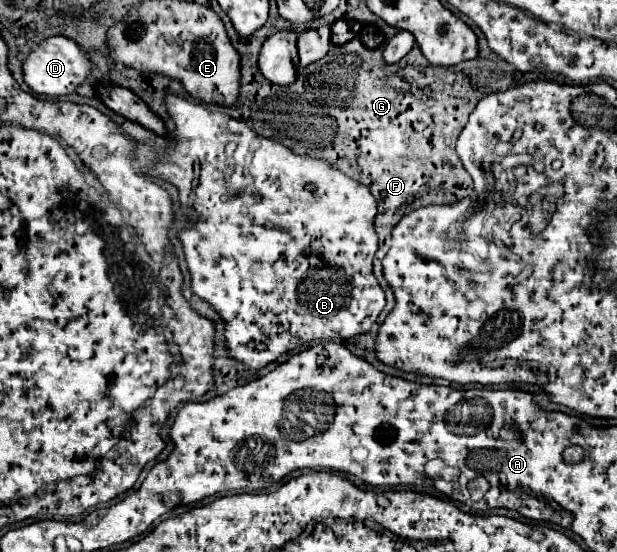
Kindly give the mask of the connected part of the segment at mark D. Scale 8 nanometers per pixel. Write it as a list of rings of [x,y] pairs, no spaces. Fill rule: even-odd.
[[[59,35],[43,39],[33,51],[29,51],[27,57],[23,59],[21,71],[23,71],[23,81],[31,87],[33,93],[61,97],[73,93],[77,85],[91,75],[91,67],[93,65],[89,61],[89,55],[85,55],[85,51],[81,51],[81,47],[77,47],[77,43],[73,43],[71,39]]]

